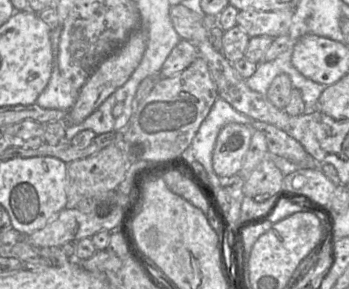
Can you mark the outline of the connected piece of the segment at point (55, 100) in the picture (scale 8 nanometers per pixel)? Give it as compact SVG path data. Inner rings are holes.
M52 57L50 80L38 96L36 104L46 109L69 111L75 104L79 91L69 79L60 73L58 59Z

